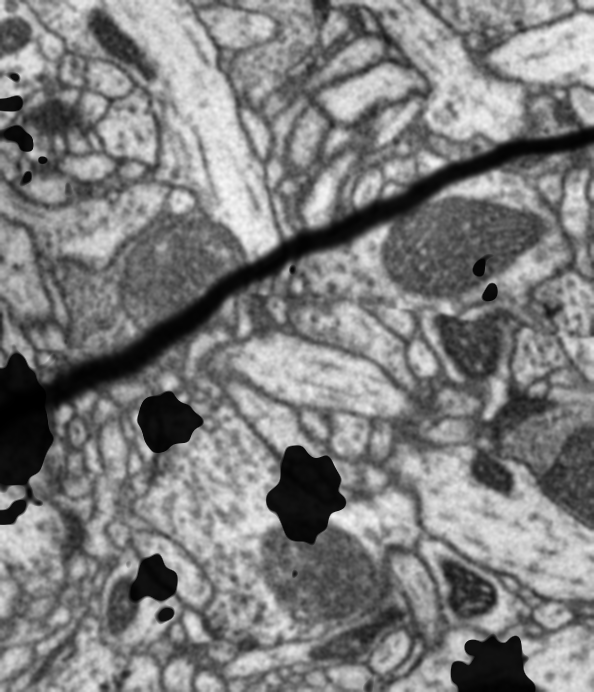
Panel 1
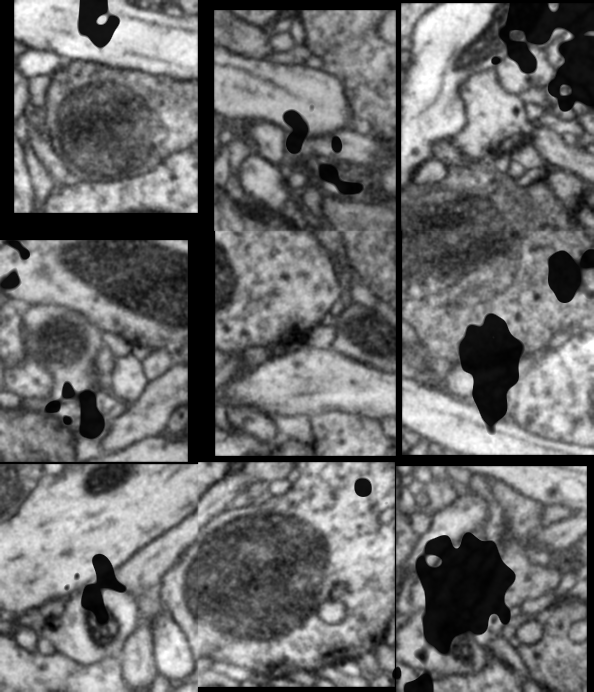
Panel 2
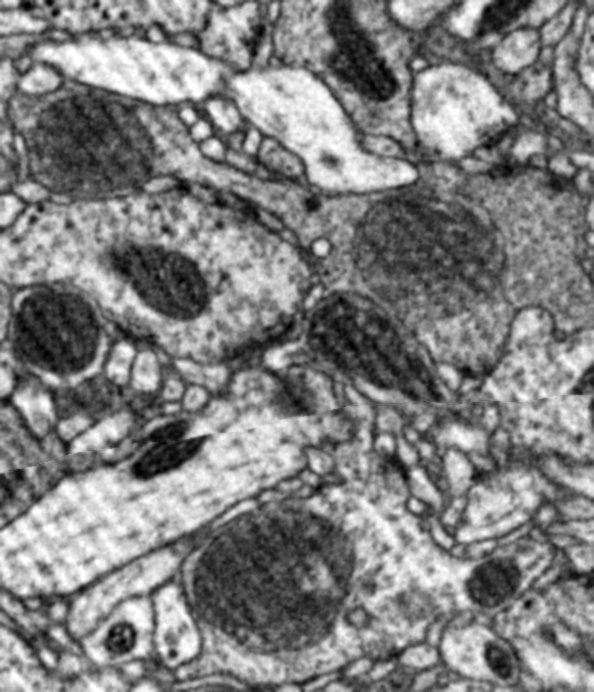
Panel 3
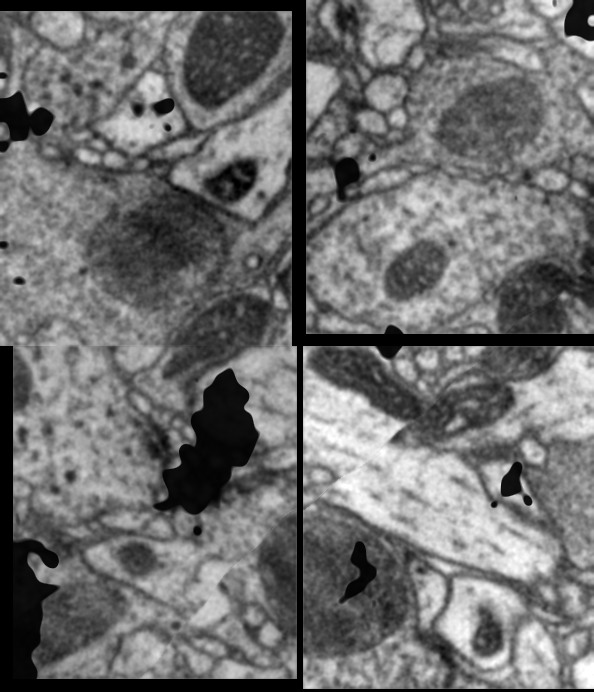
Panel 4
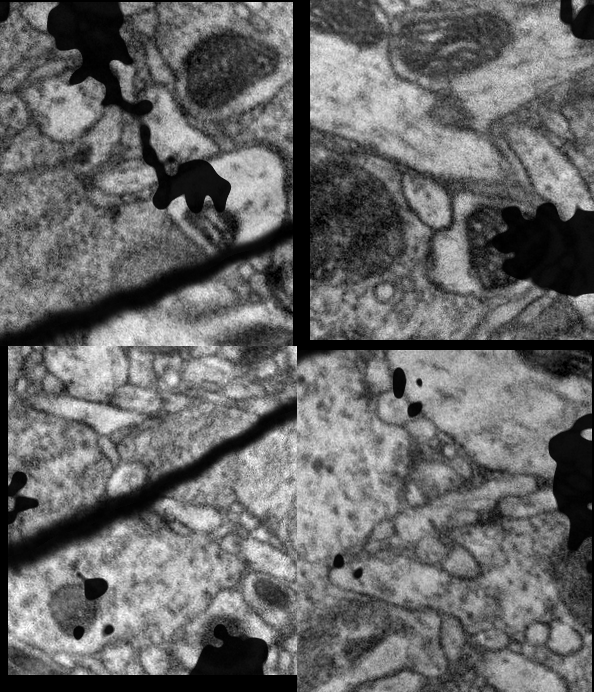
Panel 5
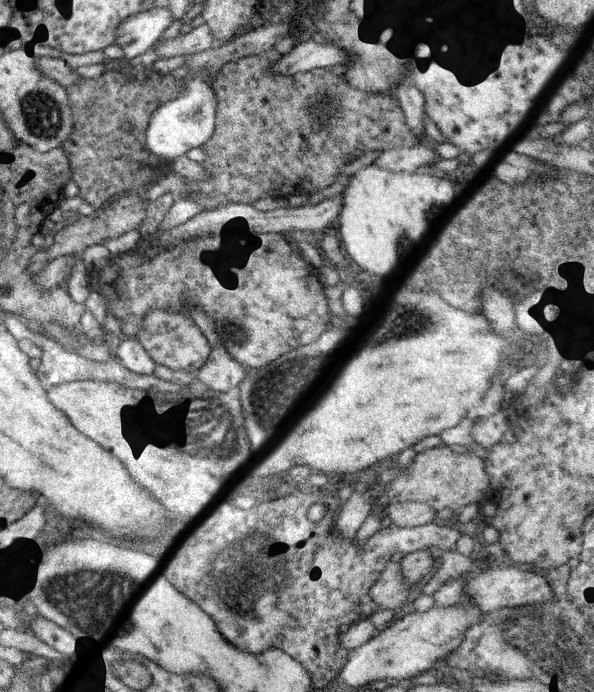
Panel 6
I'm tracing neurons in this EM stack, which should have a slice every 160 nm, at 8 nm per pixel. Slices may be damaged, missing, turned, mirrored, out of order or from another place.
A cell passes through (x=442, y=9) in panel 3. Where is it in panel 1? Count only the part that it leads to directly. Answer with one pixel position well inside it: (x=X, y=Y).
(x=236, y=29)

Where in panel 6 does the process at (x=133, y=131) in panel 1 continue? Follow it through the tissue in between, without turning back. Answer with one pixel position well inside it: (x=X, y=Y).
(x=403, y=160)

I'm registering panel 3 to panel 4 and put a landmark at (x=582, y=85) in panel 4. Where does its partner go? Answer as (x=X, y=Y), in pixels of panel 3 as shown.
(x=16, y=109)

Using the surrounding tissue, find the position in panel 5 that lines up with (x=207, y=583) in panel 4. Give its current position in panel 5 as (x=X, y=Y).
(x=473, y=601)

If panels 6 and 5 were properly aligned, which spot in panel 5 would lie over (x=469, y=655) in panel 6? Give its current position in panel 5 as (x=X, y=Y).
(x=405, y=657)

